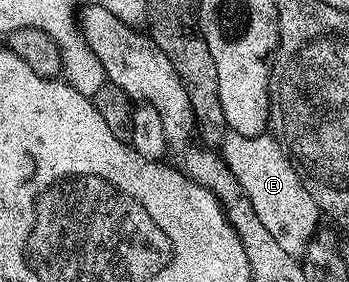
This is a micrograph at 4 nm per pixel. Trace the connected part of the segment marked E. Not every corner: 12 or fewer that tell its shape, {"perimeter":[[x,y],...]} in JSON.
{"perimeter":[[223,134],[269,234],[302,261],[321,210],[274,135]]}

